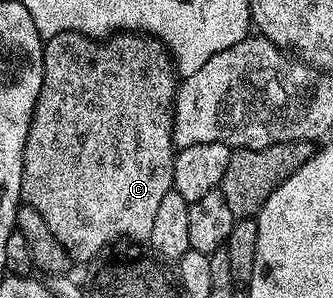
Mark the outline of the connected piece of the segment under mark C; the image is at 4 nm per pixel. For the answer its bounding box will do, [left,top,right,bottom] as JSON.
[21,31,177,262]

